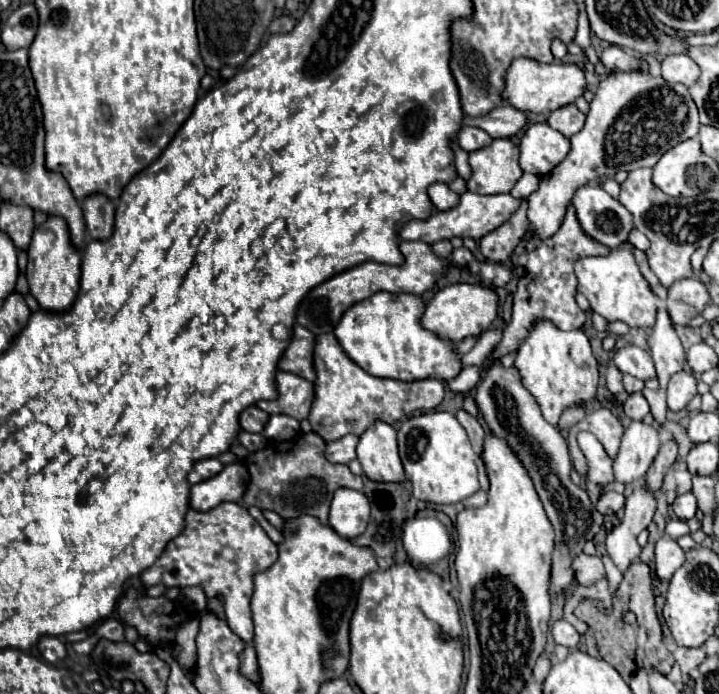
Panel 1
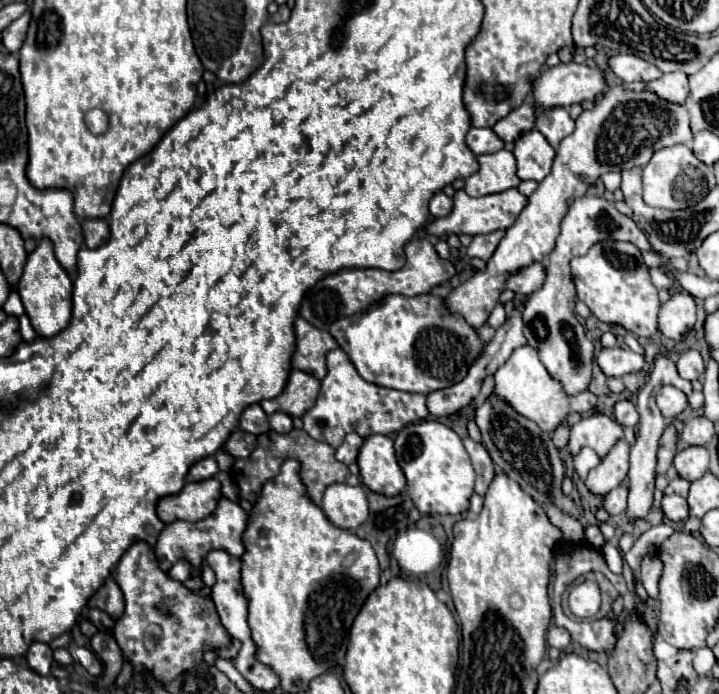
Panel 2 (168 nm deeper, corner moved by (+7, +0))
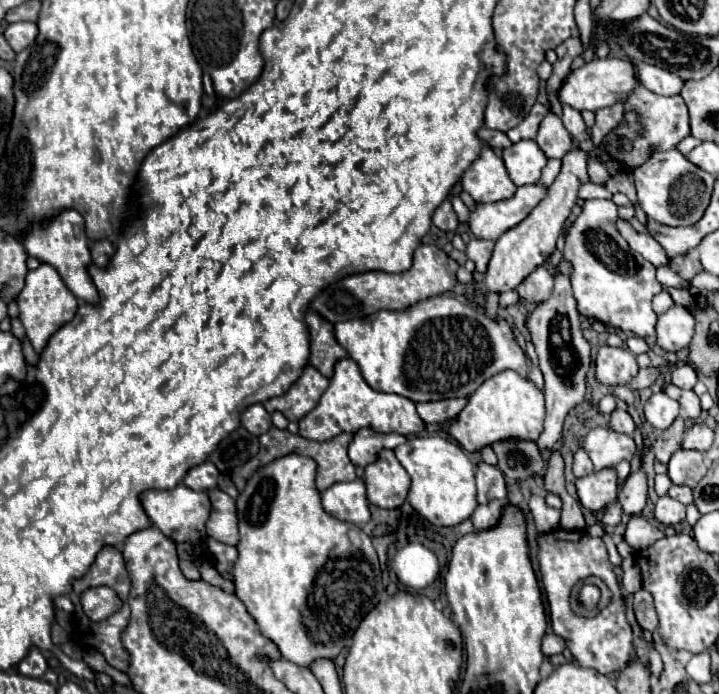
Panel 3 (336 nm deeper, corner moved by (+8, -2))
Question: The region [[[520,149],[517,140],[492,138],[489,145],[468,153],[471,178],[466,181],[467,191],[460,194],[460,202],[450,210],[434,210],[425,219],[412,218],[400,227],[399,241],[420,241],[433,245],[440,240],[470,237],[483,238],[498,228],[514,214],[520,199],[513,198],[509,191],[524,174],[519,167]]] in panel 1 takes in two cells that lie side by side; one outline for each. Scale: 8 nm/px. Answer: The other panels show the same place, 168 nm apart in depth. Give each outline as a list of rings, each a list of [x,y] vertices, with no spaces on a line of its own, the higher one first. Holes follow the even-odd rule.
[[[492,138],[489,145],[468,153],[471,178],[466,181],[469,191],[476,194],[492,195],[509,193],[515,183],[524,174],[519,167],[520,149],[517,140],[510,138]]]
[[[467,189],[460,194],[460,202],[450,210],[434,210],[425,219],[412,218],[400,227],[398,235],[399,241],[420,241],[433,245],[440,240],[450,240],[456,236],[458,238],[470,237],[473,240],[483,238],[495,228],[498,228],[514,214],[519,207],[520,199],[513,198],[509,193],[502,194],[476,194]]]

